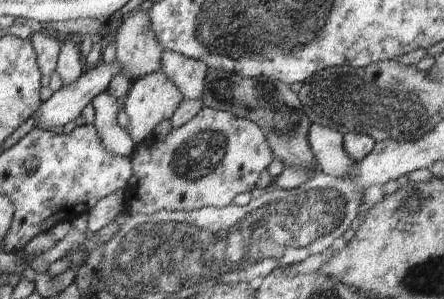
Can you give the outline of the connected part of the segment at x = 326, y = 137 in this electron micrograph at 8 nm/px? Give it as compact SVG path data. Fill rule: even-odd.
M319 124L309 126L307 139L323 174L341 177L354 172L357 162L344 150L343 136L339 131Z

